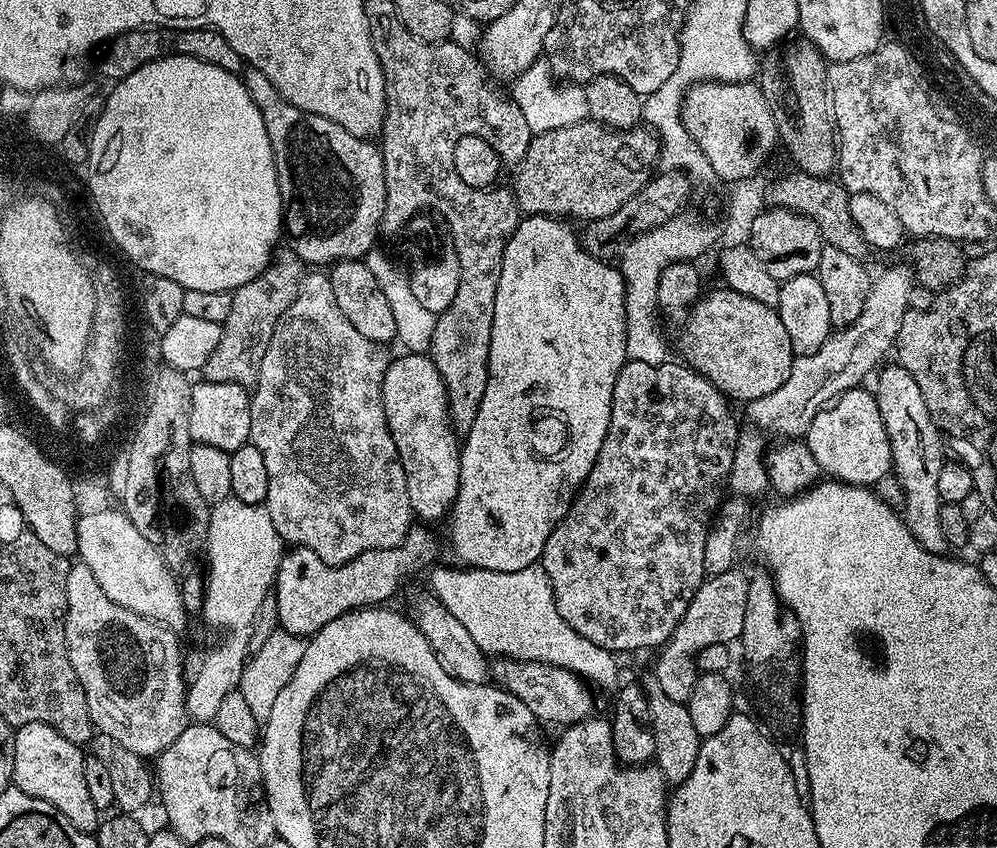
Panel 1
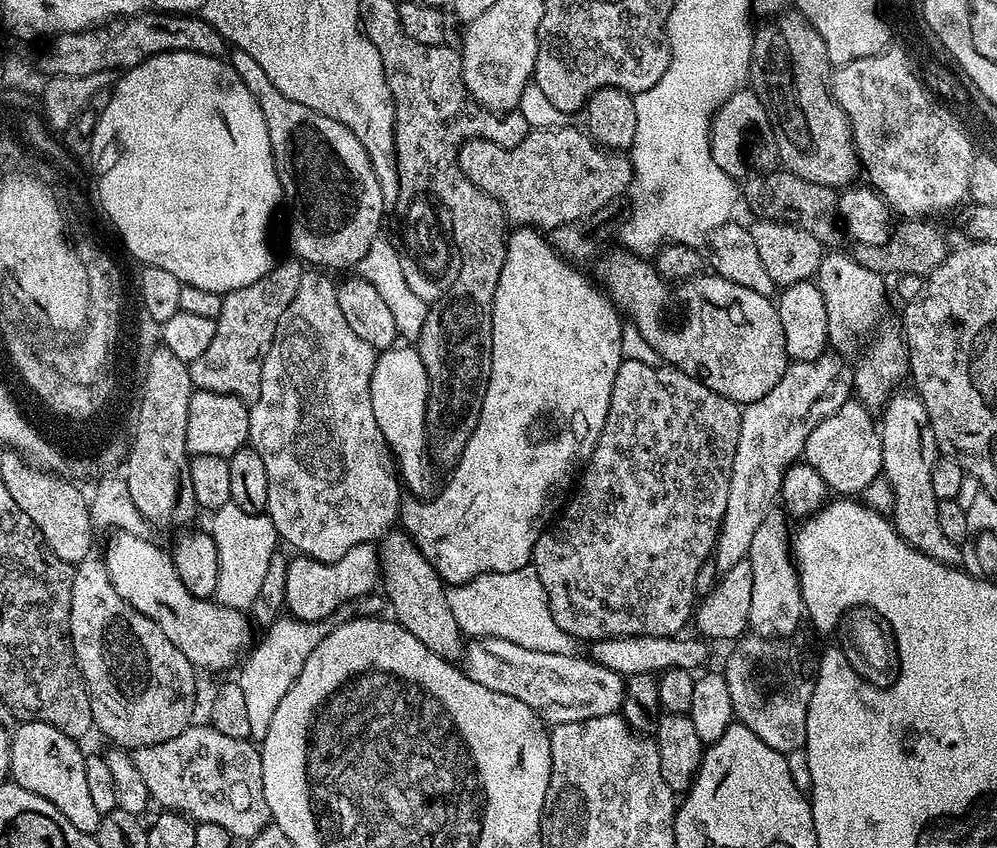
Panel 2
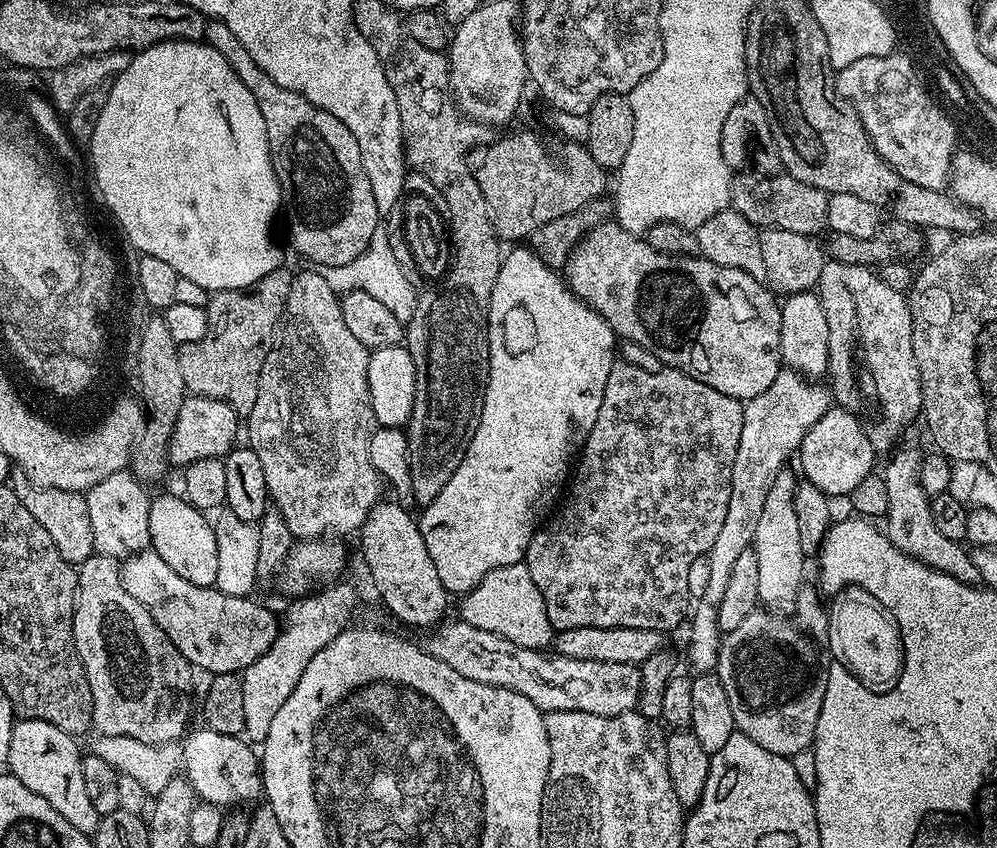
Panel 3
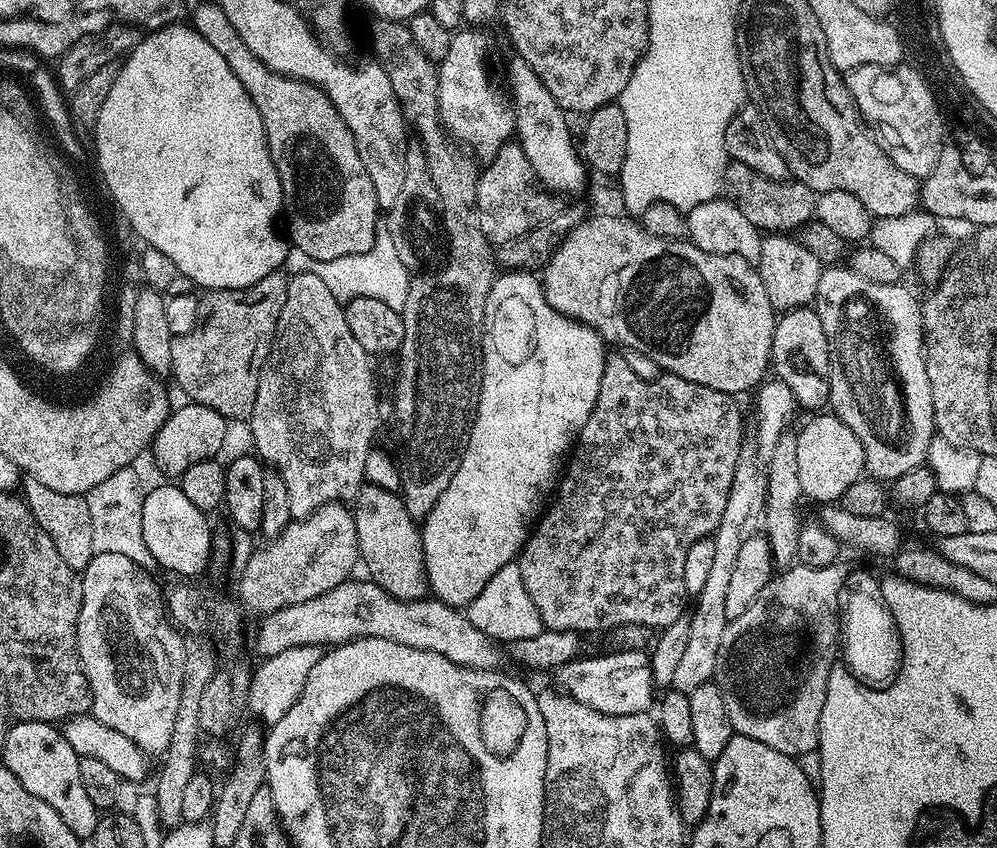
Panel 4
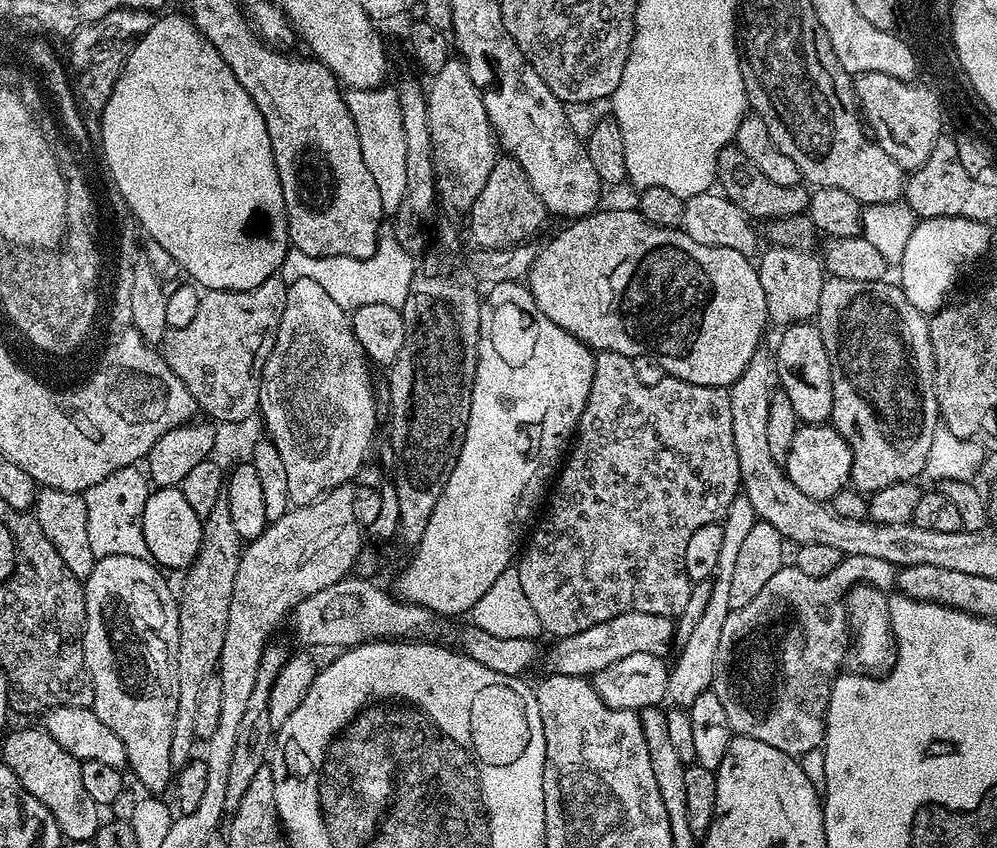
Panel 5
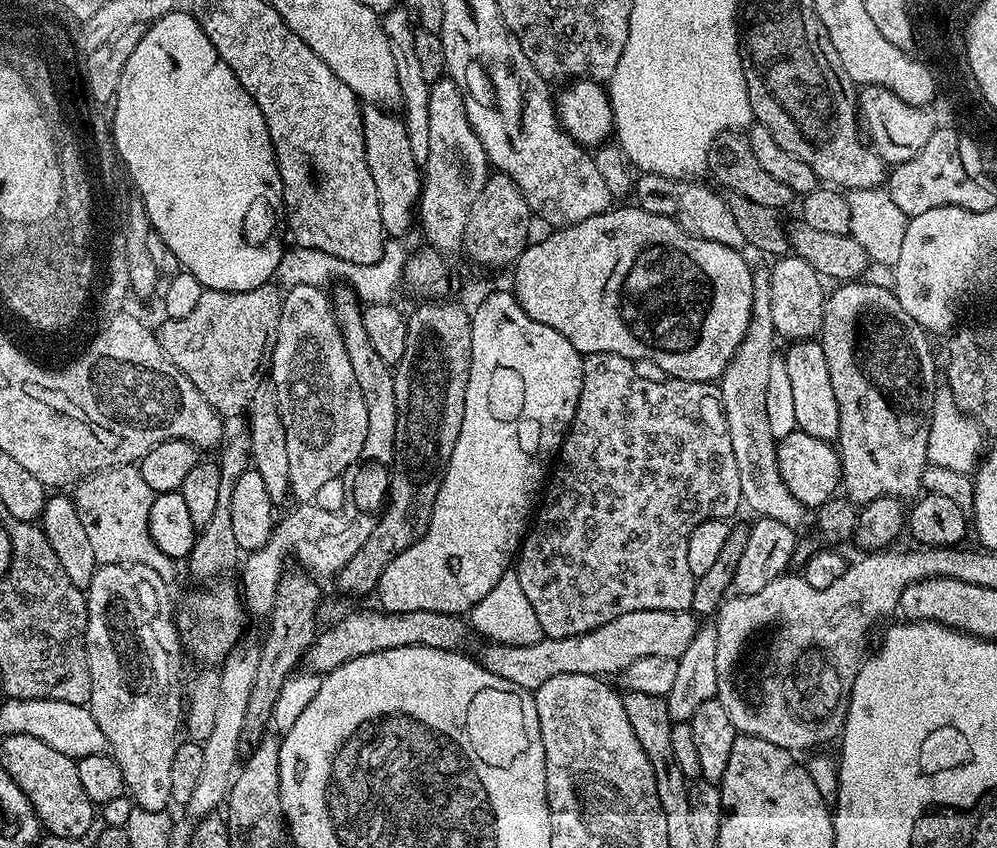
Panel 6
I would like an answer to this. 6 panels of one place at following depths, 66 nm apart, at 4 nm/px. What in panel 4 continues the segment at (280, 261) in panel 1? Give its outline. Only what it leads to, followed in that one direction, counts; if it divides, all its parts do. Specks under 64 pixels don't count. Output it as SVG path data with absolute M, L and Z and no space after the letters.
M283 271L266 274L258 282L245 288L222 288L207 293L203 297L200 309L200 320L190 330L190 334L182 334L172 338L170 346L170 376L185 392L187 399L193 404L210 406L210 410L218 410L229 422L247 421L254 410L254 398L258 398L258 378L262 366L272 349L272 339L276 336L276 327L282 306L286 306L286 290L289 277Z

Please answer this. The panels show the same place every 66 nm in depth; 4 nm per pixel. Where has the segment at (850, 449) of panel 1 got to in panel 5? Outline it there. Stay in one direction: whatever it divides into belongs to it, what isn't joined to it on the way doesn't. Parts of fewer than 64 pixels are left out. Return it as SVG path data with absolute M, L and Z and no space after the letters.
M805 424L796 429L794 442L790 442L788 457L782 462L782 467L790 482L806 494L806 498L831 501L838 490L849 487L852 478L852 451L838 434L838 430L827 424Z

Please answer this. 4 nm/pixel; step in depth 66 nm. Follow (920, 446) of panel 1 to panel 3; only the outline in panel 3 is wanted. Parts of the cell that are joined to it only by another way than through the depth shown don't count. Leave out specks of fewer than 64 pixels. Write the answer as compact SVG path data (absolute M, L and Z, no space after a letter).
M903 448L893 451L887 457L888 465L882 469L890 501L886 517L888 541L898 550L902 550L902 554L912 556L913 559L920 560L934 570L950 574L950 578L958 578L958 582L979 585L980 571L978 566L974 566L969 551L964 550L965 545L961 541L944 537L939 532L938 526L934 526L934 514L930 514L931 499L920 485L922 452L916 448Z

